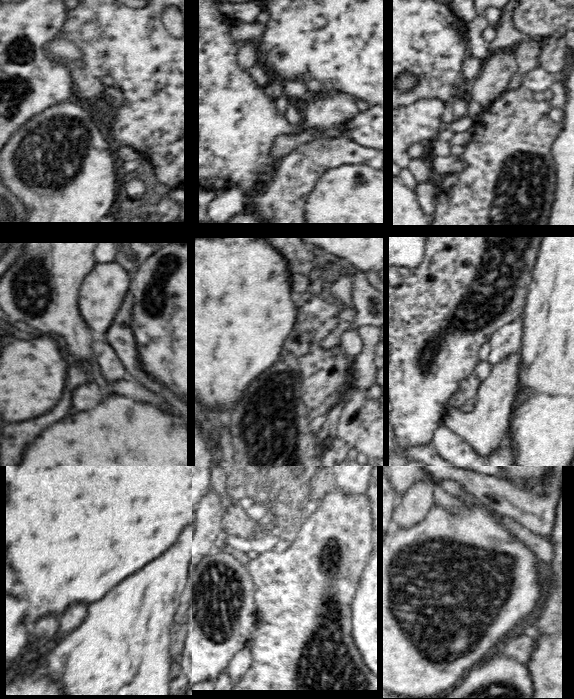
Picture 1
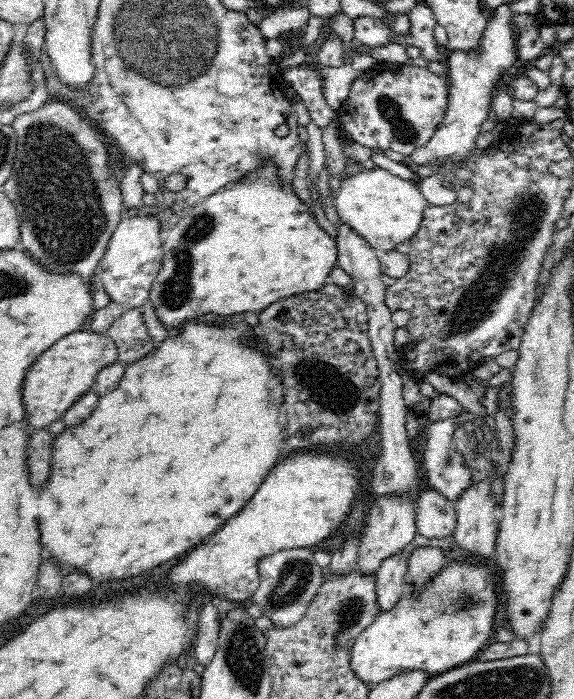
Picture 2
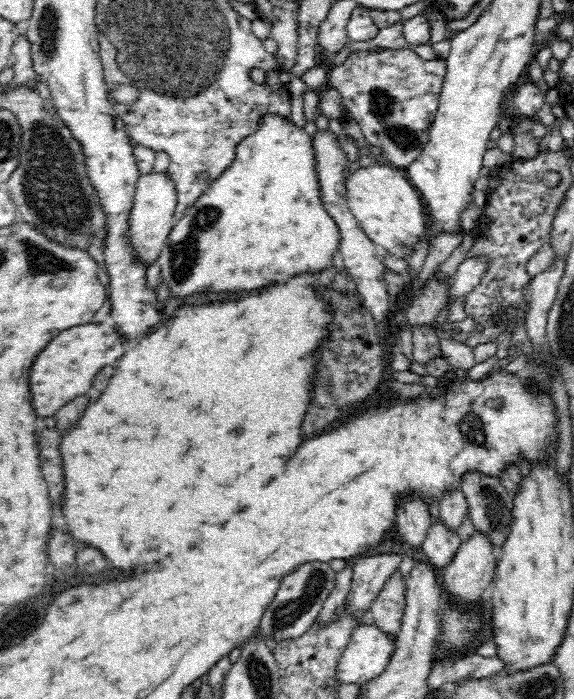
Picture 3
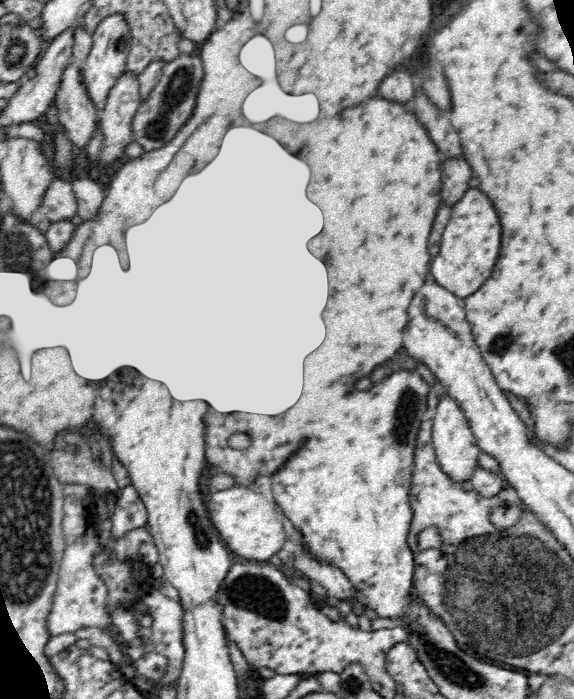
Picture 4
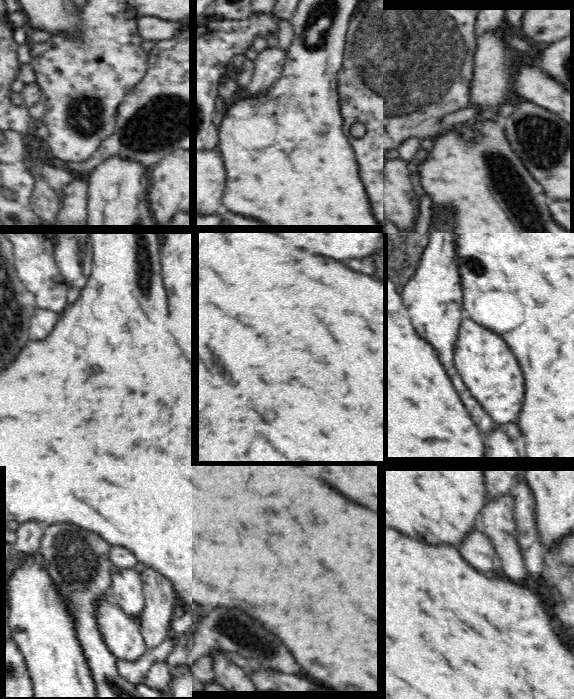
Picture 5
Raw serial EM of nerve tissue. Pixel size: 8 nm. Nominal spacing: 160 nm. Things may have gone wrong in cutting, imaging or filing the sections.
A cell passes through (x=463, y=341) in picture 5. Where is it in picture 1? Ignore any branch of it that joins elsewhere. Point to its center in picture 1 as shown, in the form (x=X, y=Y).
(x=29, y=382)

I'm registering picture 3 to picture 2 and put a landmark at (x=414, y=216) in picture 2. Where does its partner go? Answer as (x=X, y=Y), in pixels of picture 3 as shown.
(x=410, y=218)

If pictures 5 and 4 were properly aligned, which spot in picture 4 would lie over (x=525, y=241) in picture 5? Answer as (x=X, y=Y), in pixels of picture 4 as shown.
(x=543, y=355)

